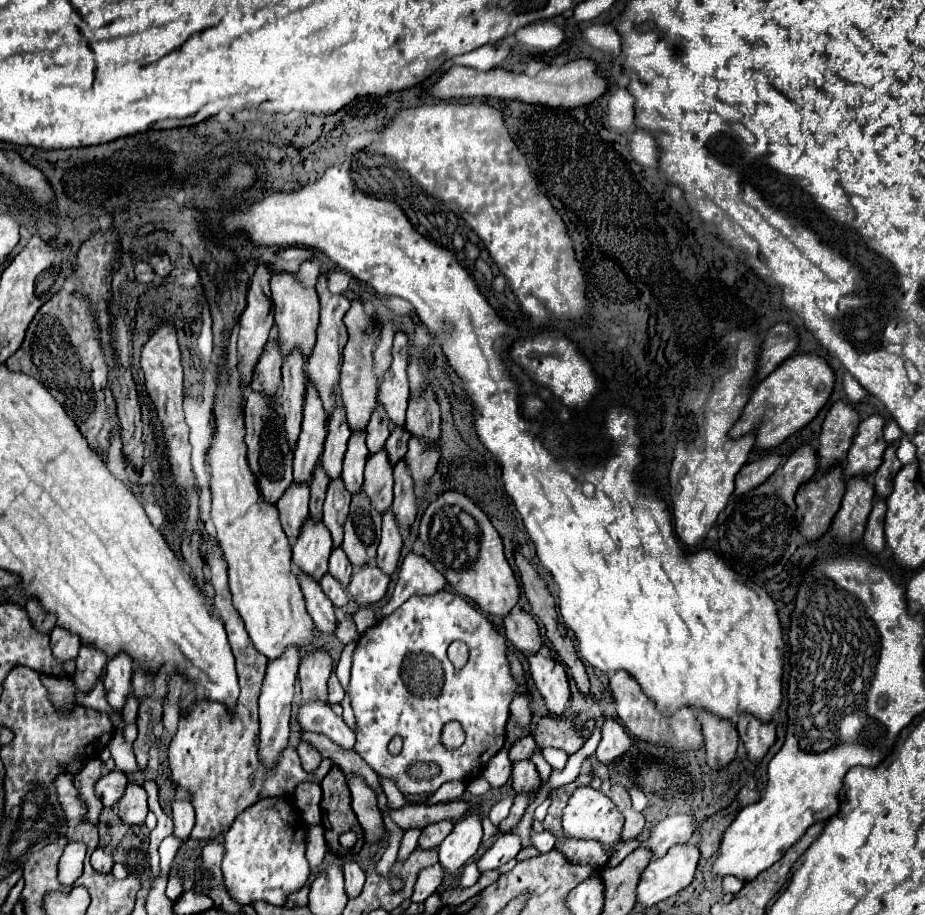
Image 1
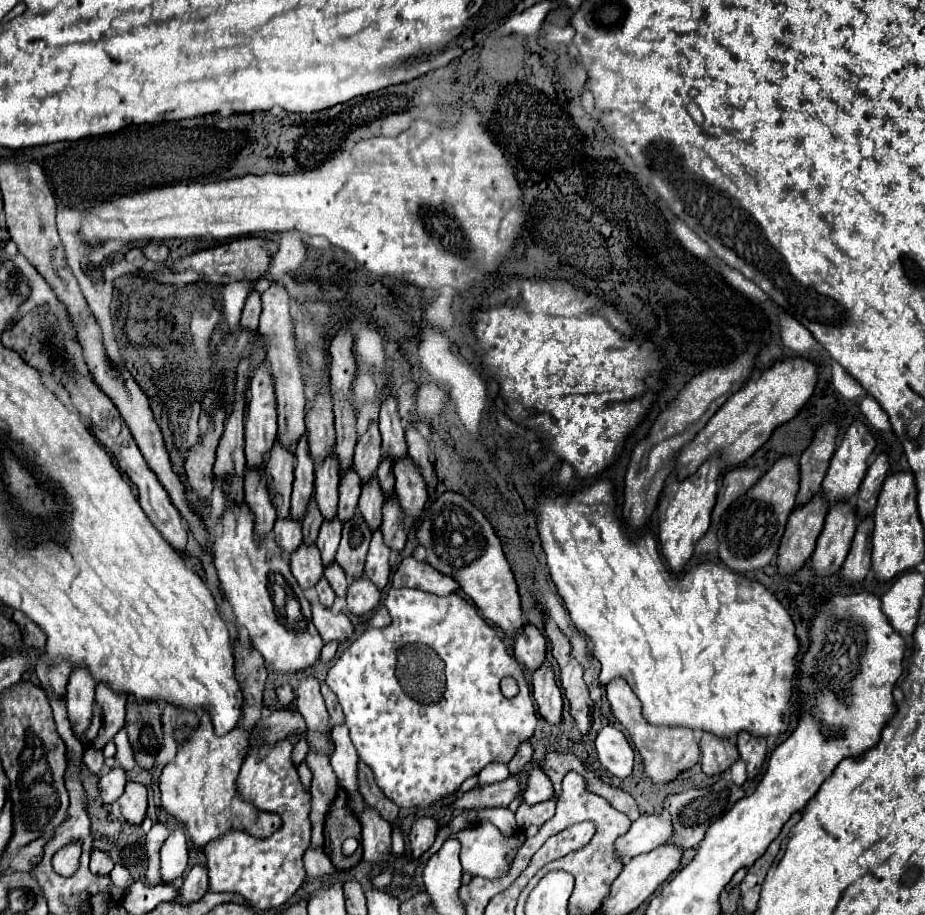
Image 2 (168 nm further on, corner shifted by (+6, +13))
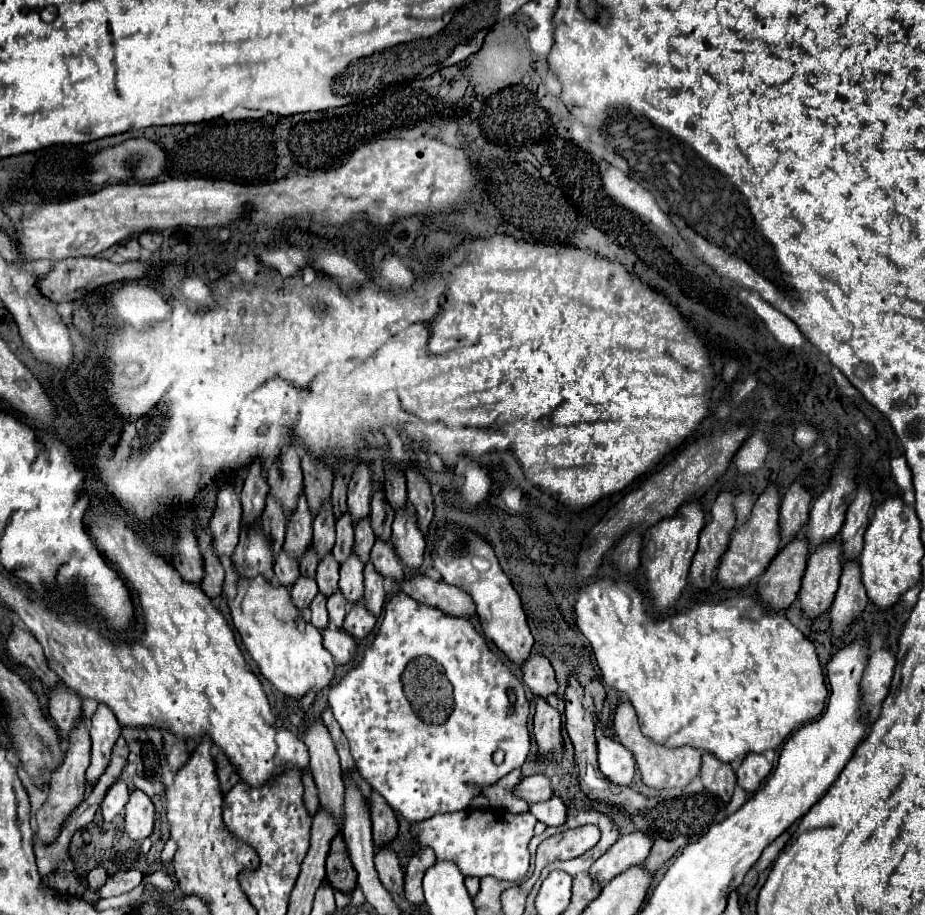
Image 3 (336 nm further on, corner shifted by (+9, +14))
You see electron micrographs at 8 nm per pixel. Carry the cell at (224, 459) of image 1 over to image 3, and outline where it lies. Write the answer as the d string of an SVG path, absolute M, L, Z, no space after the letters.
M264 578L238 580L238 594L230 602L230 610L246 650L258 664L264 678L270 680L286 698L300 700L310 690L324 690L334 680L334 660L338 664L350 664L356 656L356 642L344 630L328 626L320 634L312 624L306 624L306 632L300 632L296 624L300 612L292 604L290 590L270 584Z

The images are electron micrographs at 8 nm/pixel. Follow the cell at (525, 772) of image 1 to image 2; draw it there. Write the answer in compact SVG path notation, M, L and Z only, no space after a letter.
M533 765L527 773L527 783L523 789L523 801L527 805L535 805L553 797L553 785L549 777L543 773L539 765Z

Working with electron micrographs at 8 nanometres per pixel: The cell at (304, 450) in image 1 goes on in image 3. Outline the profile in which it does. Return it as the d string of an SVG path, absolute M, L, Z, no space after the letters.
M304 494L298 500L298 508L294 510L294 514L288 518L286 524L286 542L284 542L284 550L288 554L292 554L294 560L300 560L300 554L304 554L304 550L310 546L312 542L312 514L308 512L306 506L306 498Z

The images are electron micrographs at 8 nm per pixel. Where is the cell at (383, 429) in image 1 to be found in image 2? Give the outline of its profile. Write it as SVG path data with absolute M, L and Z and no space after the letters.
M373 421L365 435L359 437L357 447L355 447L355 457L353 457L353 467L359 473L361 481L369 481L381 461L383 453L381 453L381 433L377 427L377 421Z

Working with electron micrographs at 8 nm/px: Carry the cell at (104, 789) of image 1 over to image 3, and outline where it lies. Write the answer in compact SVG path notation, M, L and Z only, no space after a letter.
M120 778L110 790L108 790L108 794L106 794L106 798L104 798L104 802L102 802L102 816L104 816L104 820L106 822L112 822L120 812L122 812L122 808L126 806L126 802L128 802L128 788L126 788L126 784L124 784L124 780Z

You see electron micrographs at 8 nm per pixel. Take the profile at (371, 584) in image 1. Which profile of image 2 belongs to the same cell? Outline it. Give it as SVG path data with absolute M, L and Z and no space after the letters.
M361 575L359 579L351 581L347 589L347 607L351 613L365 615L373 611L379 605L379 601L381 601L381 591L375 587L375 583L371 583L371 579Z

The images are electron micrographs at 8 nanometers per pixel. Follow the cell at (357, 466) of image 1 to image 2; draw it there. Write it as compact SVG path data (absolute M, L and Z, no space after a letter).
M351 467L351 471L347 471L347 475L343 475L343 479L339 481L339 509L337 509L337 517L341 521L349 521L355 515L359 495L361 495L359 475L355 475L355 469Z

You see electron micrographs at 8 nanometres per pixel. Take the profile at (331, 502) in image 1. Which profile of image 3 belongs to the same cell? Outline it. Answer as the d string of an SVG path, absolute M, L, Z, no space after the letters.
M328 554L320 564L316 572L316 584L318 590L328 598L338 590L338 564L332 554Z

